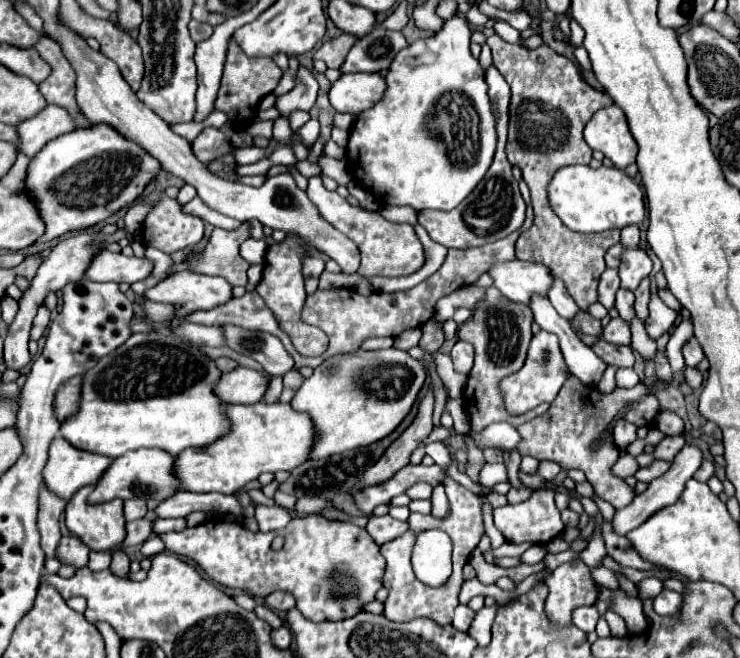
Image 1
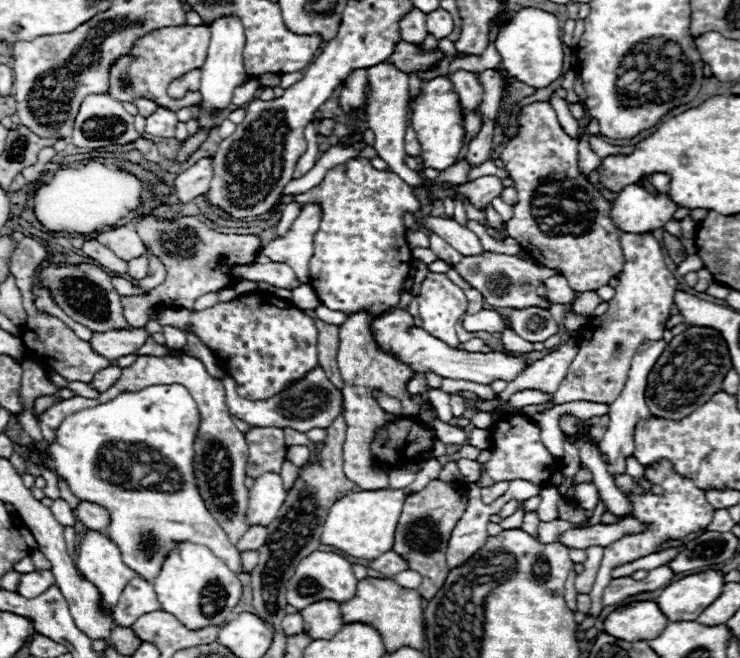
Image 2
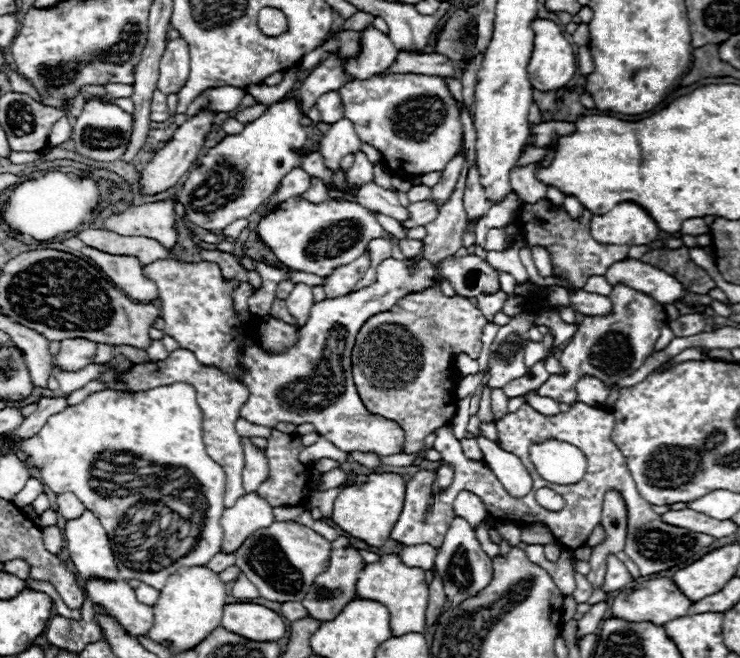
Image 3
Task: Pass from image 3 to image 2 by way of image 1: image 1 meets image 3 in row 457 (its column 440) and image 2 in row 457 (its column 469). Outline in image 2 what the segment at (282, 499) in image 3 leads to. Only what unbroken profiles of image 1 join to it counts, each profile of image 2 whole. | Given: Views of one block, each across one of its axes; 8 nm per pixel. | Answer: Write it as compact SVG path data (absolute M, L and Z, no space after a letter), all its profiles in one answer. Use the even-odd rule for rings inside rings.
M252 426L246 434L248 442L248 468L246 474L258 478L264 472L280 474L282 462L286 458L284 432L280 428L256 428Z

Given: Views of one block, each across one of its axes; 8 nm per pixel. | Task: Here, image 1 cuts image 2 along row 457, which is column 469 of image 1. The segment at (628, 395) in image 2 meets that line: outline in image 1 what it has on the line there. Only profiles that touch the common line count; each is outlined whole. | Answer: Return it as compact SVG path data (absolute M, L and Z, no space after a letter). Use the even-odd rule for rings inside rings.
M460 604L460 606L456 608L456 616L454 616L452 624L454 624L454 628L458 628L458 630L462 630L462 632L468 632L474 616L476 616L476 612L474 612L470 606Z

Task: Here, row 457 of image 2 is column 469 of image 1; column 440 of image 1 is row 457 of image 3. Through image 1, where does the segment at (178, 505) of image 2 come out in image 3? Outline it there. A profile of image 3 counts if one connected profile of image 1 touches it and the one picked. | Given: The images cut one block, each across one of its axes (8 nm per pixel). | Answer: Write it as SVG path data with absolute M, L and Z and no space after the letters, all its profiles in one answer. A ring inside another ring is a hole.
M178 382L178 384L170 384L170 386L158 386L158 388L134 392L134 394L130 394L130 392L126 394L126 392L118 392L118 390L104 390L104 392L92 394L82 404L68 406L62 414L56 414L54 418L50 418L50 422L46 422L46 426L38 434L34 434L32 438L22 440L22 442L14 442L12 446L14 446L14 450L22 450L30 458L30 462L42 474L42 482L52 492L76 494L78 500L102 522L102 526L110 538L110 546L114 552L118 574L122 574L124 580L140 580L140 582L146 582L148 586L154 586L156 590L162 590L166 578L170 574L174 574L178 568L182 568L182 566L204 566L220 552L220 546L222 546L220 516L224 510L226 476L224 476L224 470L206 454L206 446L202 440L202 410L196 402L196 390L190 384Z

